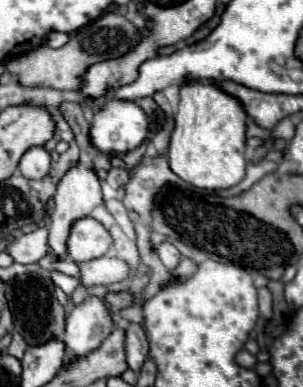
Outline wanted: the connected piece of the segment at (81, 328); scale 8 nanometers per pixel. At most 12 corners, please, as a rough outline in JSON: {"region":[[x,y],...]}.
{"region":[[98,298],[70,308],[64,342],[70,356],[90,354],[110,334]]}

